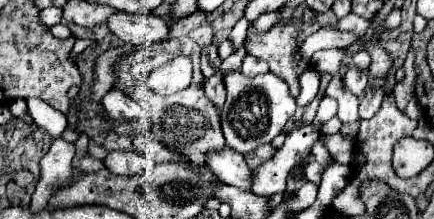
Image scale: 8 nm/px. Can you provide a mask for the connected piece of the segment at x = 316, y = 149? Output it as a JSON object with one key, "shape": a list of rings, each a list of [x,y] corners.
{"shape":[[[316,139],[316,141],[314,141],[314,145],[312,145],[312,149],[310,149],[310,153],[314,155],[314,159],[316,159],[318,163],[328,165],[328,161],[330,161],[330,153],[328,153],[328,149],[326,149],[324,141]]]}

